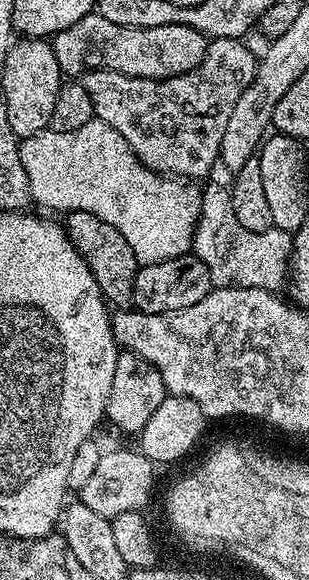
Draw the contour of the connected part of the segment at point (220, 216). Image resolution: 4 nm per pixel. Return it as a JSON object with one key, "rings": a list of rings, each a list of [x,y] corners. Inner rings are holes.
{"rings":[[[212,183],[203,188],[193,245],[193,254],[205,263],[215,288],[240,286],[276,291],[288,277],[293,234],[289,230],[276,228],[266,232],[248,231],[236,218],[229,186]]]}

